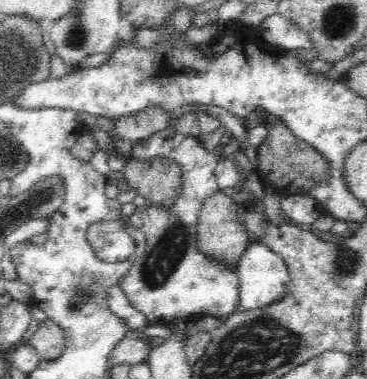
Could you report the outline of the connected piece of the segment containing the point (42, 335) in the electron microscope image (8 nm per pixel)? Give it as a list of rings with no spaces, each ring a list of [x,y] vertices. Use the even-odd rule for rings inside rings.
[[[49,319],[36,324],[25,342],[37,350],[41,360],[57,359],[64,352],[63,330]]]

